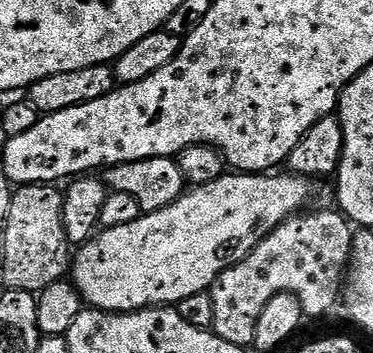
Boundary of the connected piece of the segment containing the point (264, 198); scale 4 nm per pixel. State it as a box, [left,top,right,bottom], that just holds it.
[73,172,311,314]

